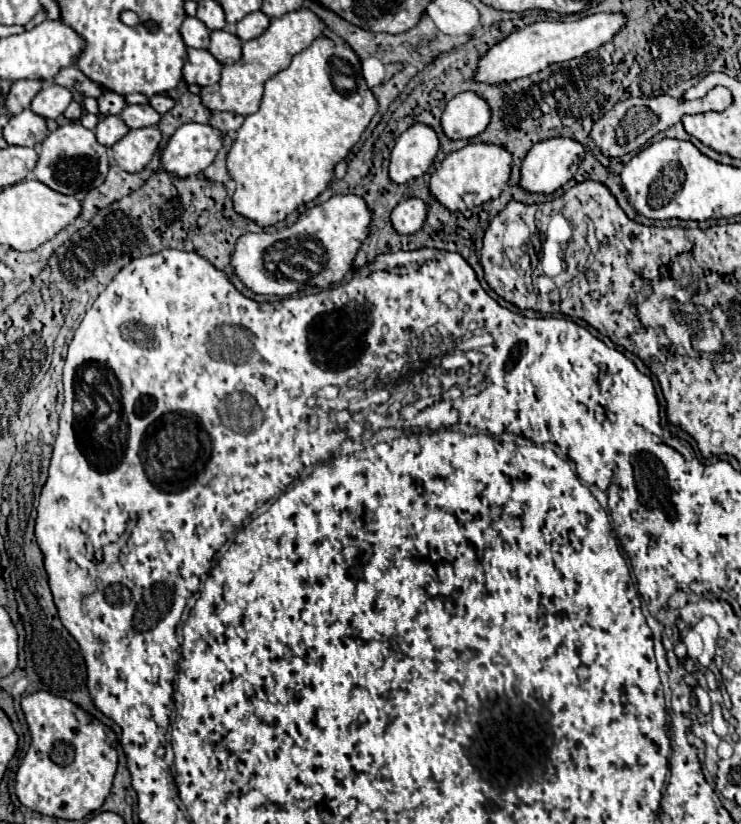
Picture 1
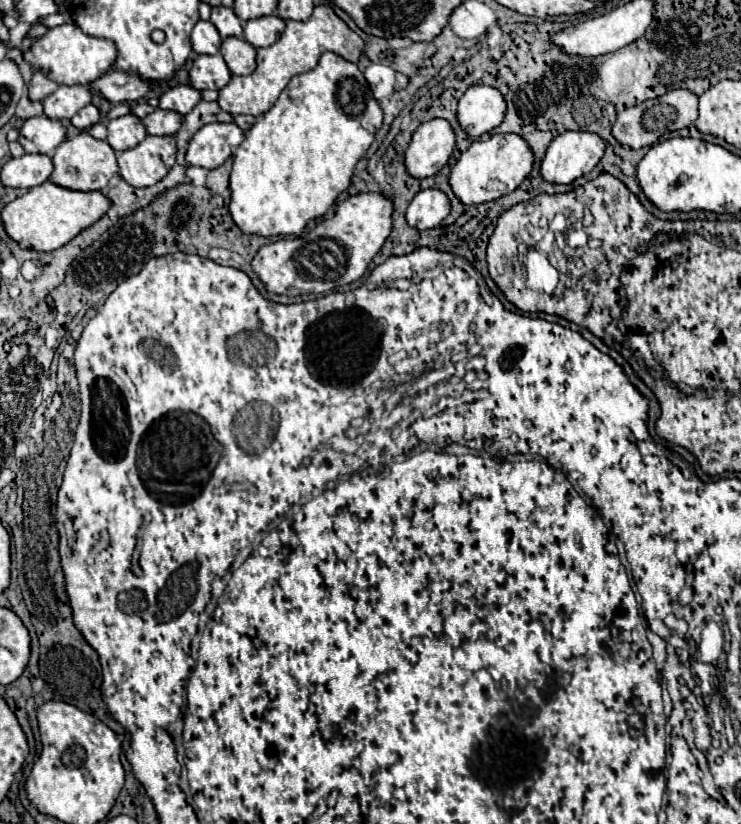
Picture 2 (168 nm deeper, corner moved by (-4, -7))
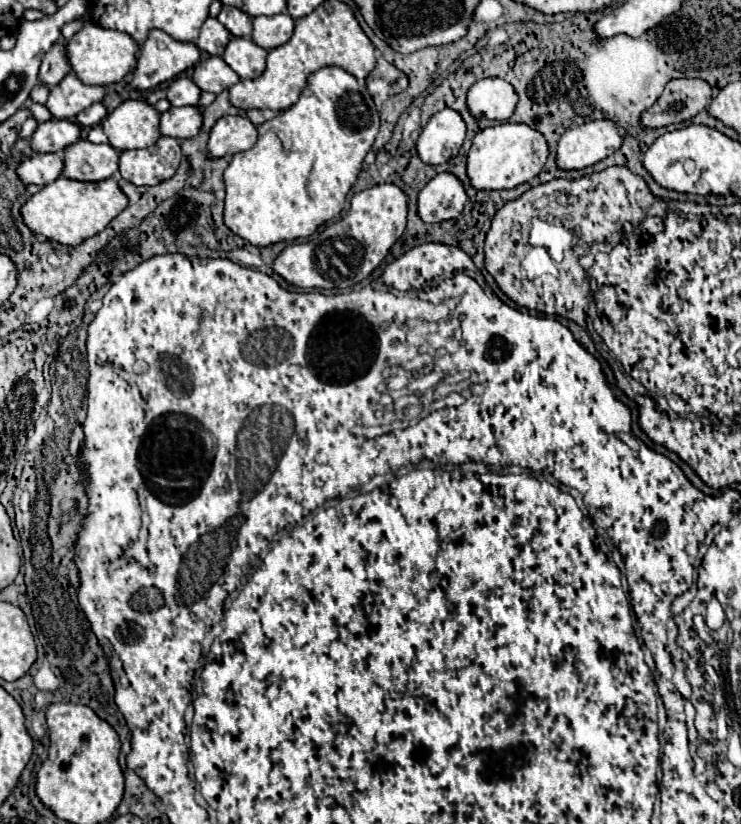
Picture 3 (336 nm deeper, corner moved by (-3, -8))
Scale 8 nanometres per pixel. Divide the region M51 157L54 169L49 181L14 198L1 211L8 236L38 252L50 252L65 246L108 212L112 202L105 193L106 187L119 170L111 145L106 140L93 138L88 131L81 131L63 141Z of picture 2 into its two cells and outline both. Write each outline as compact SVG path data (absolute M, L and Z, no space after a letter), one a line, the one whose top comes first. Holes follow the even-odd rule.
M81 131L72 138L63 141L54 151L52 157L53 172L49 181L69 190L88 192L91 190L106 191L107 184L113 175L118 174L116 153L106 140L93 138L88 131Z
M47 181L14 198L3 207L1 217L4 230L14 241L38 252L50 252L65 246L80 232L92 226L108 212L111 205L111 199L104 191L69 190Z

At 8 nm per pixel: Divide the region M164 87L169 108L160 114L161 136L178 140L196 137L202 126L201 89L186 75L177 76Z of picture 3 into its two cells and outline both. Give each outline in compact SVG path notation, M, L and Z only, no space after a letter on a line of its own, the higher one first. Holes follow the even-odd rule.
M186 75L177 76L164 87L166 88L165 99L169 101L169 106L199 106L201 89Z
M169 106L160 114L159 131L161 136L182 140L198 135L202 126L201 108L199 106Z

